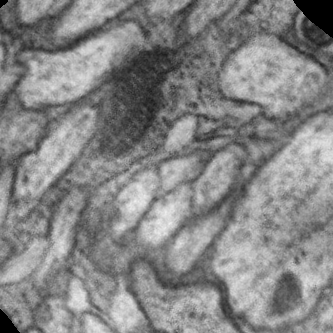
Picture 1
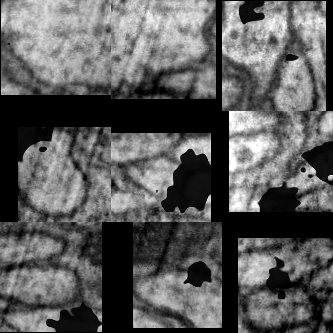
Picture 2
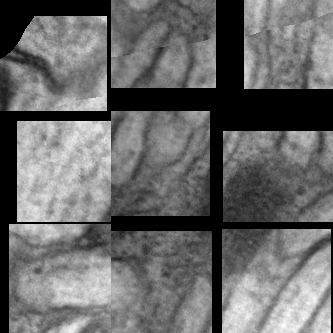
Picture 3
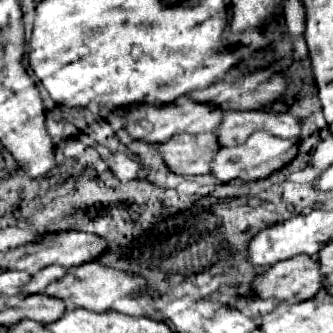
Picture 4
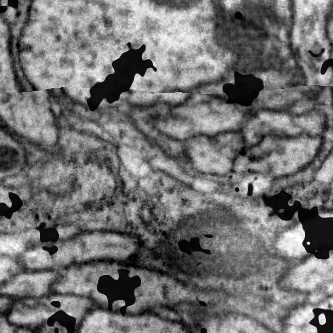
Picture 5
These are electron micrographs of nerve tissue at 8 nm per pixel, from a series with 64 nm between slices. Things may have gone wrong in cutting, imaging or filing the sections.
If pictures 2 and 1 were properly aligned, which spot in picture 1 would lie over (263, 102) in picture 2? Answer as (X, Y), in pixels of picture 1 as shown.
(138, 286)

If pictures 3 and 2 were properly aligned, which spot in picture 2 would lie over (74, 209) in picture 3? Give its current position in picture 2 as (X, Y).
(78, 54)

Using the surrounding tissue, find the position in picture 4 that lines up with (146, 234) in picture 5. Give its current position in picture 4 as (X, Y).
(132, 234)

